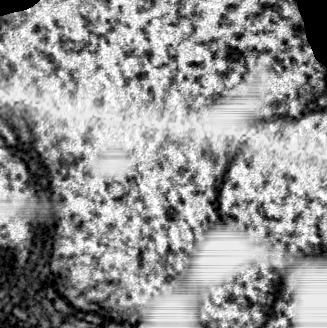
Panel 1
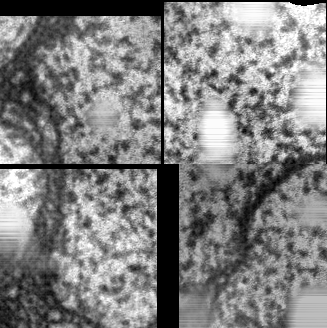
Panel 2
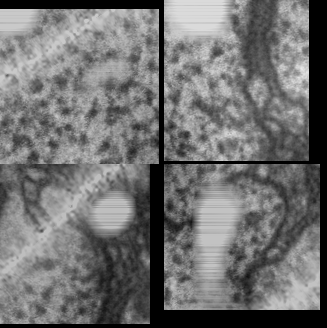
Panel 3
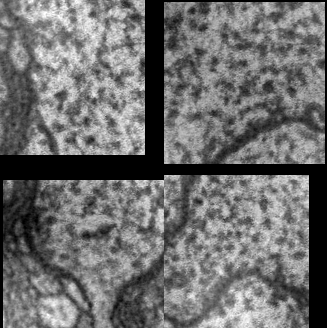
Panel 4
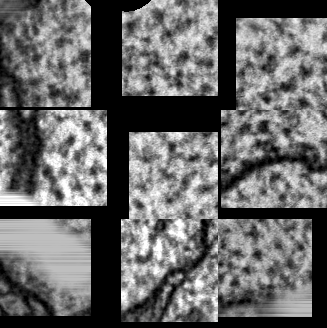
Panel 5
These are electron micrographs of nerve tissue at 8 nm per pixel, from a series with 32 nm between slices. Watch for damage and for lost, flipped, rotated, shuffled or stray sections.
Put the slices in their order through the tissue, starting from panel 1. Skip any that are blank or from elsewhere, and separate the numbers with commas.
1, 2, 5, 4, 3

